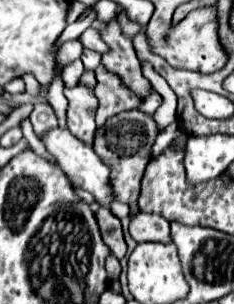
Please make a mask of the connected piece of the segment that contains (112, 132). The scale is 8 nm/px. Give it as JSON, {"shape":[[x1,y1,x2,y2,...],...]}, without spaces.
{"shape":[[141,110,121,112,121,114,109,118,95,132,93,150,101,160,105,160,105,164,109,164,109,168,111,168,109,184,113,184,113,196,115,196,115,200,119,200,123,204,129,204,131,218,137,214,135,178,143,176,143,170,151,160,151,146,153,146,153,140,157,138,157,134,159,134,159,128,157,128,155,120,149,114,143,114]]}

